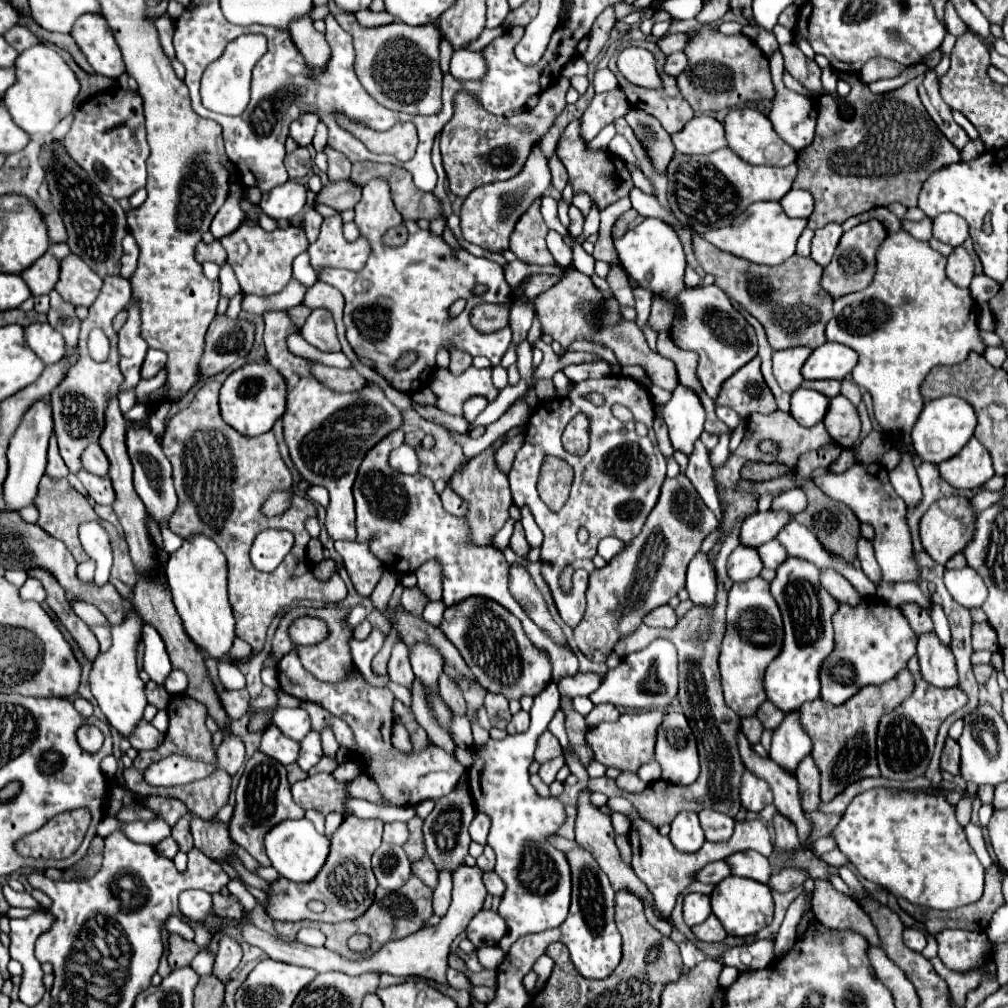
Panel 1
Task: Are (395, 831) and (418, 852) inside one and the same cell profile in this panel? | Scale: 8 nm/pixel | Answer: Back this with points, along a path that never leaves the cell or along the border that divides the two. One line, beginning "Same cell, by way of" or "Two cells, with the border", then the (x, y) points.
Two cells, with the border (403, 846), (407, 842), (409, 836), (407, 823)

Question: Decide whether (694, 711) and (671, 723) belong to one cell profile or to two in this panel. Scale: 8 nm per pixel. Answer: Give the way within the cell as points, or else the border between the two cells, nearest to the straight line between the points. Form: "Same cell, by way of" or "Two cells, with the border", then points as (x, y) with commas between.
Two cells, with the border (661, 779), (671, 783), (671, 785), (690, 785), (691, 782), (695, 782), (698, 779), (700, 773), (697, 742), (688, 724), (688, 719), (681, 712)

